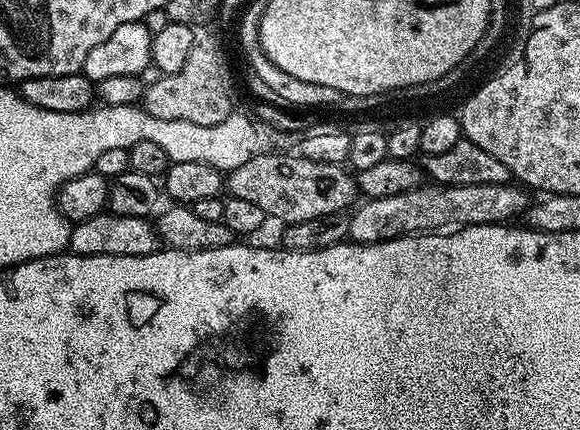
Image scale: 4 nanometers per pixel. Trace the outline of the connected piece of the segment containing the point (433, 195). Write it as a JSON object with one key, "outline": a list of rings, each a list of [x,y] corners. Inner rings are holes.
{"outline":[[[426,182],[416,190],[404,190],[404,194],[391,194],[388,198],[375,200],[363,199],[349,213],[349,239],[355,244],[375,244],[401,236],[459,232],[462,228],[477,224],[505,224],[513,221],[513,216],[521,217],[530,207],[532,197],[529,195],[531,193],[525,187],[514,182],[500,186],[452,186]]]}

